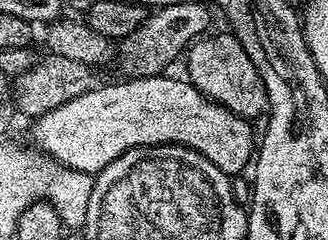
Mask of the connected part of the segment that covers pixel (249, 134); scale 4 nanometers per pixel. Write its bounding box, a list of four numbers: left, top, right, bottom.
[32,76,255,176]

